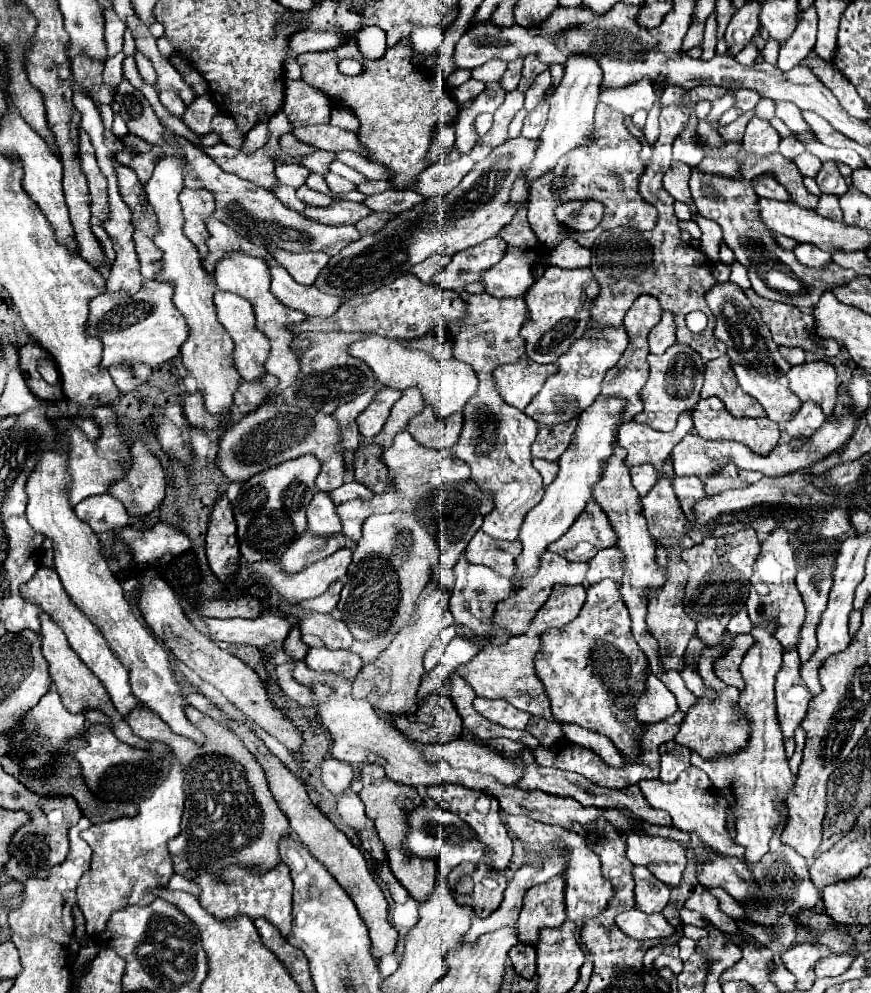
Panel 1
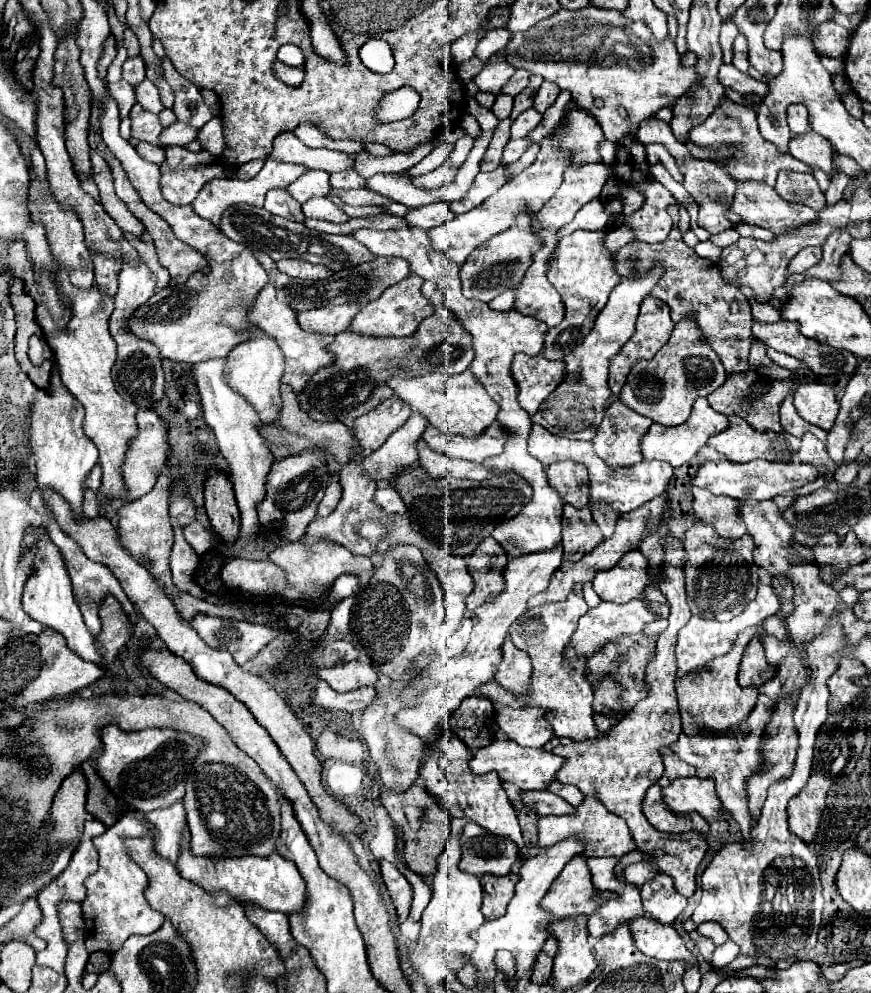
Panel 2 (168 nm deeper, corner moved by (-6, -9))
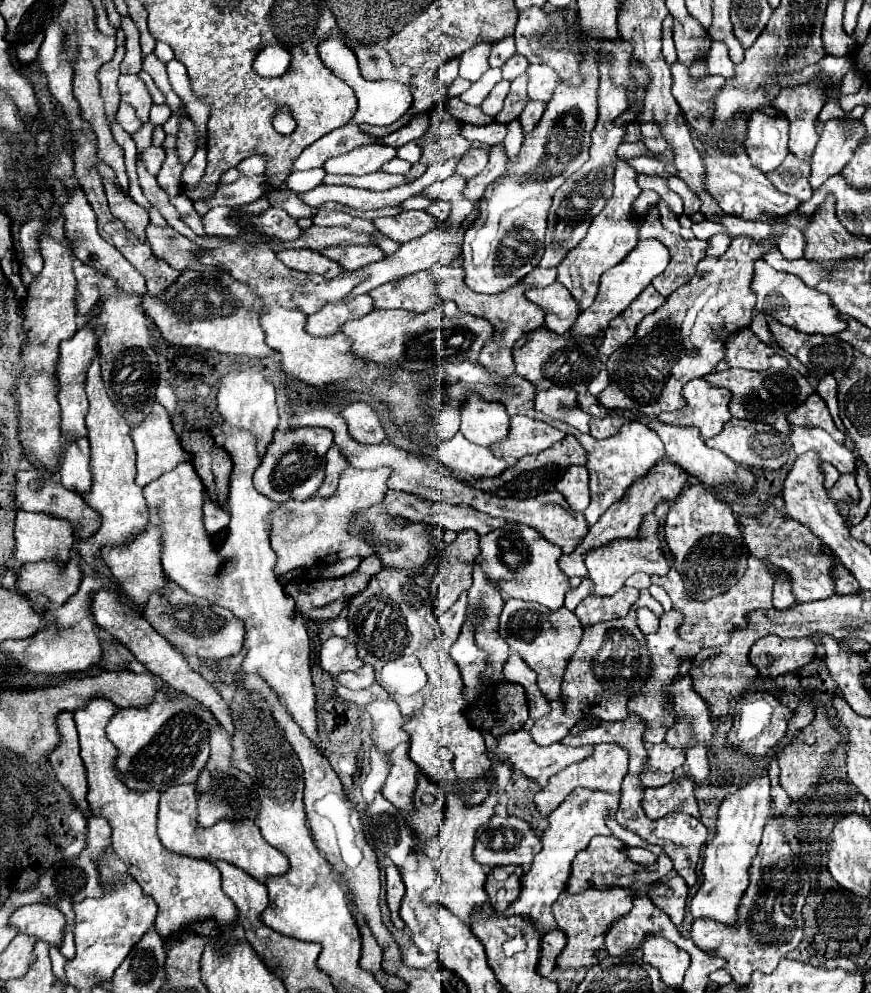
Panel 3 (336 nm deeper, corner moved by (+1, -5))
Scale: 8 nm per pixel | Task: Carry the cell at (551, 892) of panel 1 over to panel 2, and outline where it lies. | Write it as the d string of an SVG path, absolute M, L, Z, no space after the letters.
M586 855L574 857L562 869L562 873L556 877L550 891L546 893L542 905L544 909L554 913L552 921L558 921L560 917L592 915L598 907L602 907L608 901L606 893L602 893L602 897L596 899L598 889L592 883L592 875L586 861Z

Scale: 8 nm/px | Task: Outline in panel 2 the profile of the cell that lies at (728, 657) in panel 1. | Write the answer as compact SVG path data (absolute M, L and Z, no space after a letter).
M754 637L744 653L742 663L740 663L740 675L738 675L740 685L742 687L748 687L748 685L760 687L774 675L776 675L776 667L774 665L770 667L770 663L766 661L766 655L764 655L762 641Z

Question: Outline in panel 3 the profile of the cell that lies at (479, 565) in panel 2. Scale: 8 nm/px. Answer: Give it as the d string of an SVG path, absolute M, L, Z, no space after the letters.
M465 529L459 533L457 541L453 541L451 545L443 545L441 551L445 553L445 557L439 563L435 581L431 585L431 589L437 589L437 617L451 609L457 603L459 595L469 589L475 557L481 553L479 535L473 529Z

